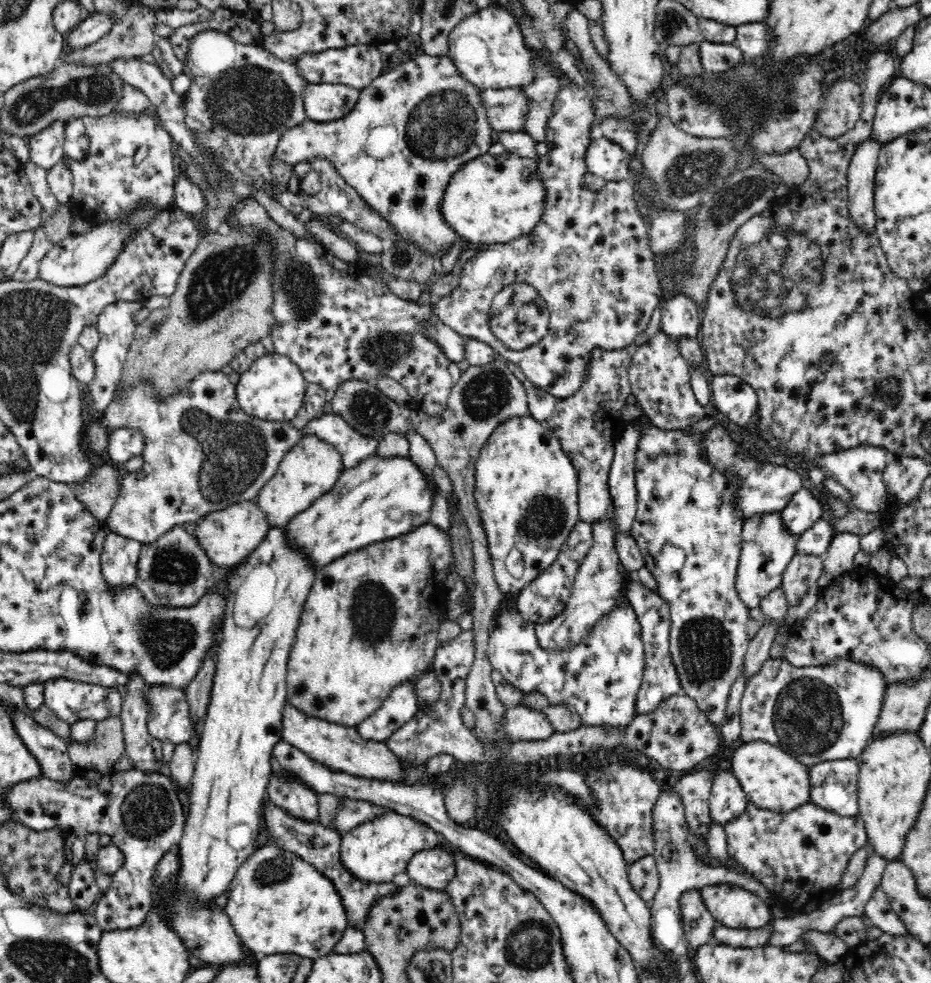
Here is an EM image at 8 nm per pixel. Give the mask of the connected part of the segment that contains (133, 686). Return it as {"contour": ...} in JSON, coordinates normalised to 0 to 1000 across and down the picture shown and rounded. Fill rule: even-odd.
{"contour":[[[140,686],[140,698],[132,710],[130,736],[133,769],[141,775],[140,782],[150,785],[169,785],[174,779],[175,754],[165,751],[159,743],[159,719],[153,701],[159,698],[149,686]]]}

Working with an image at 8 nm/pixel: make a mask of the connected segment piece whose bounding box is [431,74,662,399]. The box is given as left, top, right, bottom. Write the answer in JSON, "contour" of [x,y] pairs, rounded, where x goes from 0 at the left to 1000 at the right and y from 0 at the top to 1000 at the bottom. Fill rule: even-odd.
{"contour":[[[607,75],[602,77],[602,90],[599,90],[598,98],[595,101],[594,109],[588,118],[586,130],[585,130],[585,141],[583,142],[588,149],[588,156],[585,159],[578,161],[578,174],[580,174],[580,182],[584,186],[584,193],[586,193],[586,212],[584,214],[584,221],[582,225],[571,236],[567,236],[565,240],[556,242],[546,248],[526,248],[520,249],[507,261],[502,268],[499,268],[497,274],[494,277],[494,285],[492,293],[489,293],[483,299],[466,303],[463,313],[465,321],[468,326],[476,328],[479,332],[488,335],[488,338],[495,340],[497,343],[518,346],[518,348],[524,349],[533,359],[537,360],[546,369],[552,369],[559,373],[562,379],[569,386],[569,389],[576,393],[582,395],[584,398],[589,398],[592,402],[599,404],[600,406],[607,406],[614,403],[624,392],[626,383],[628,381],[628,372],[632,365],[635,363],[635,358],[642,355],[649,356],[662,356],[670,354],[673,350],[677,350],[683,343],[696,332],[700,319],[709,312],[710,305],[710,288],[706,282],[705,268],[702,267],[702,256],[698,251],[698,241],[696,241],[697,229],[694,227],[692,222],[687,221],[687,216],[684,215],[683,204],[683,192],[676,182],[673,184],[664,183],[663,186],[652,186],[646,194],[636,194],[634,191],[627,188],[627,179],[632,177],[632,170],[629,170],[629,157],[632,157],[632,149],[638,140],[635,137],[638,128],[643,128],[644,119],[640,117],[638,113],[638,105],[636,105],[636,98],[632,95],[632,90],[622,90],[612,79],[609,79]],[[556,288],[568,289],[576,297],[584,304],[586,313],[590,319],[590,329],[588,339],[584,344],[561,356],[550,356],[544,354],[544,351],[539,347],[535,346],[528,338],[525,329],[525,317],[528,306],[535,297],[539,297],[544,291],[548,289]]]}

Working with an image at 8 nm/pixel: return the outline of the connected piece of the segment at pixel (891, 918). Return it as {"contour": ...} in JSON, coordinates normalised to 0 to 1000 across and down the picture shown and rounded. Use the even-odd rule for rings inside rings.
{"contour":[[[945,903],[929,922],[929,933],[934,943],[945,945],[950,951],[956,953],[981,953],[977,946],[968,938],[954,917],[953,909]]]}

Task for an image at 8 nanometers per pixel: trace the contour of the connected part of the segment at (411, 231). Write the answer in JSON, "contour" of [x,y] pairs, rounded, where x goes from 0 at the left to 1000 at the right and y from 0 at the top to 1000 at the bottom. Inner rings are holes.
{"contour":[[[453,54],[412,73],[387,93],[385,104],[374,118],[349,125],[330,120],[329,124],[305,134],[296,151],[296,160],[314,169],[334,167],[339,161],[353,165],[372,187],[382,193],[400,214],[408,218],[416,232],[424,238],[424,246],[447,250],[470,268],[479,254],[495,244],[475,218],[475,199],[488,177],[498,167],[524,156],[532,143],[532,135],[524,123],[516,93],[495,77],[483,56],[460,57]]]}

